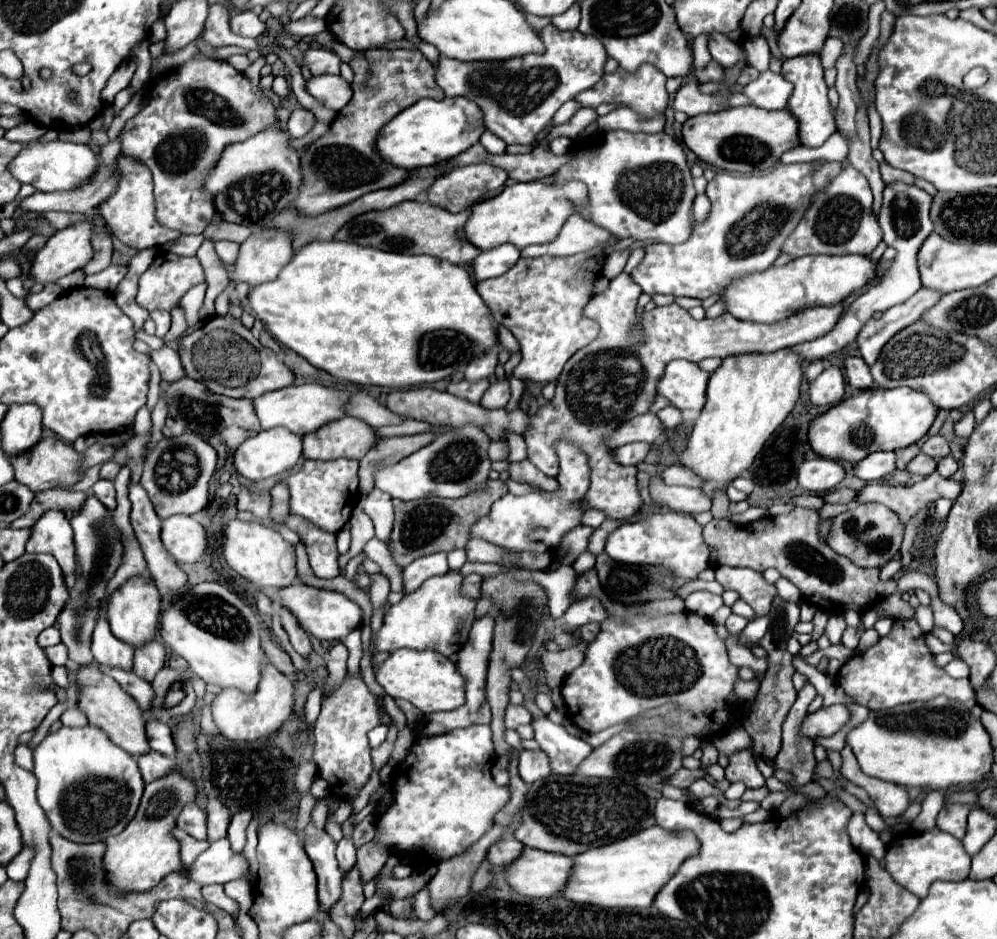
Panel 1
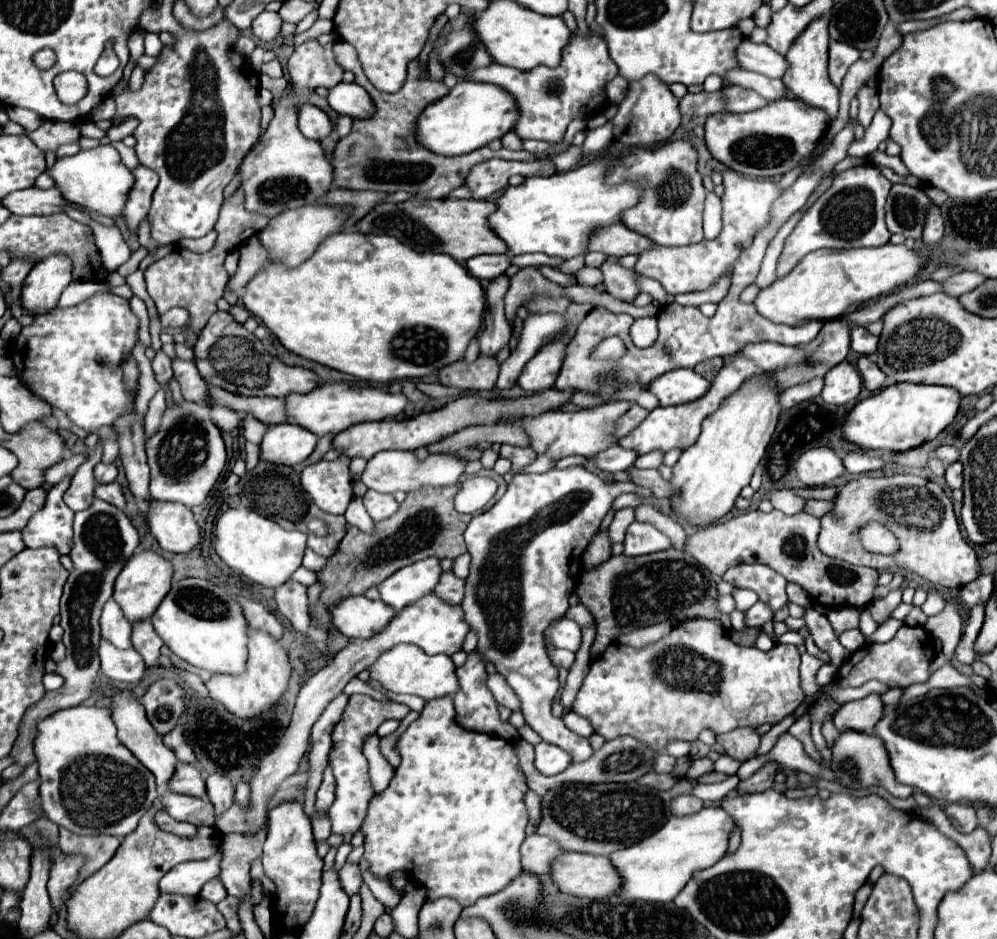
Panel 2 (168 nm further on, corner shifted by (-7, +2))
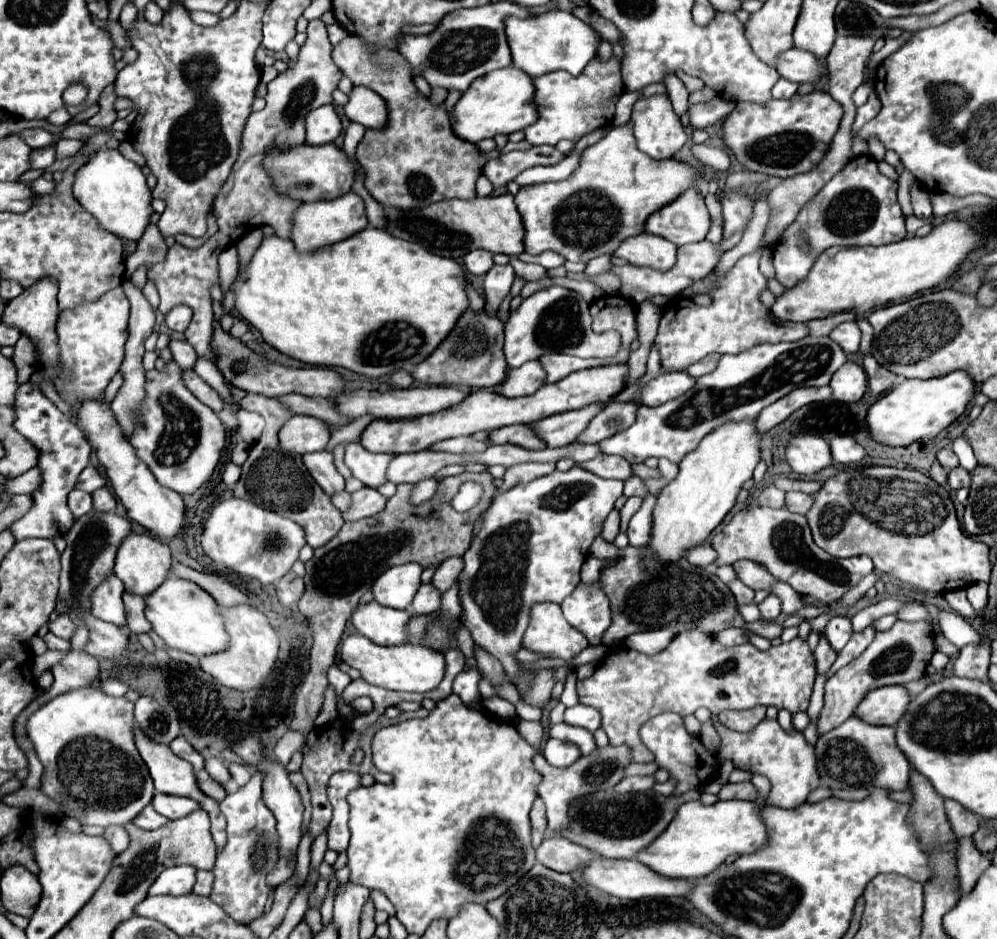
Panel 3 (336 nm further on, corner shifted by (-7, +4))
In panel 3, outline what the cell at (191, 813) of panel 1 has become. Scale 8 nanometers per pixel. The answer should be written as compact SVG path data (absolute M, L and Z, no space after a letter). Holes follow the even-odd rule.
M155 794L153 800L151 800L153 808L169 818L169 820L177 820L177 818L183 818L187 816L191 810L197 810L199 804L197 802L191 802L191 798L183 798L183 796L167 796L167 794Z

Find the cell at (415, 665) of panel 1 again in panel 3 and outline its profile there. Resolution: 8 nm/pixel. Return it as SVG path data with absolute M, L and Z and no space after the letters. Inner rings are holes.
M349 634L343 642L341 642L341 660L345 664L349 664L351 668L361 672L361 678L373 686L385 688L385 690L399 690L399 692L429 692L433 688L439 686L439 682L443 680L445 674L445 658L443 654L435 654L435 650L423 650L423 646L419 644L401 644L401 646L379 646L375 642L371 642L369 638L361 636L361 634Z

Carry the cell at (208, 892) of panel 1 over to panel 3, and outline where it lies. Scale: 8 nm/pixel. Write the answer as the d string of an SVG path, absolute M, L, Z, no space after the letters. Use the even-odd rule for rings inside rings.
M197 870L197 882L193 886L193 894L209 896L211 894L211 886L213 886L213 874L207 872L207 870Z

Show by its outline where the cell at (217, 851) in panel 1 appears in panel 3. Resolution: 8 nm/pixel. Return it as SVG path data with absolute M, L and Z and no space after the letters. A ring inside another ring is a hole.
M171 866L159 874L159 878L149 888L149 896L155 894L173 894L181 896L191 892L195 884L195 868L193 866Z

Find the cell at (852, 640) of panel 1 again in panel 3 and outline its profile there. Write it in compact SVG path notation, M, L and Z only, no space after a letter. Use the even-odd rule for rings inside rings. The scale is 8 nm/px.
M837 616L837 618L831 618L825 626L825 638L829 642L829 646L835 650L835 652L841 652L843 646L849 642L853 630L851 630L851 620L845 618L845 616Z

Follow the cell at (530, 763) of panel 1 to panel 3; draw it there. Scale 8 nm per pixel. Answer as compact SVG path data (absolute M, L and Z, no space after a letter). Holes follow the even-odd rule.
M549 738L543 750L543 756L547 758L547 762L551 762L551 766L571 766L571 762L575 762L581 756L581 750L571 742Z

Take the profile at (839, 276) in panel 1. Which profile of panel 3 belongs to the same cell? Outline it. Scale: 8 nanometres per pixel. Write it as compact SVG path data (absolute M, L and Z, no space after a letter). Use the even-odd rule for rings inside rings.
M945 220L937 224L927 236L893 242L887 246L867 248L831 248L825 250L807 282L787 290L771 306L771 312L789 322L809 322L837 312L869 312L883 304L909 300L913 294L931 290L943 282L949 282L967 256L981 246L979 232L963 220Z

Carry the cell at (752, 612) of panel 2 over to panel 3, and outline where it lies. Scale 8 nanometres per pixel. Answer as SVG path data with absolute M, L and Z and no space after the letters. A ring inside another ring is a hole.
M769 594L761 604L759 604L759 610L761 610L761 616L765 620L771 620L771 618L777 618L781 614L781 600L773 594Z

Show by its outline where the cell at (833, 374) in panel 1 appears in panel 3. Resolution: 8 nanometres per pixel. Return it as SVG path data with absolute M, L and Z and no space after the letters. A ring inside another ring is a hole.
M847 362L843 368L837 370L837 374L831 378L829 386L833 390L835 400L859 402L863 398L863 394L867 392L867 374L859 364Z

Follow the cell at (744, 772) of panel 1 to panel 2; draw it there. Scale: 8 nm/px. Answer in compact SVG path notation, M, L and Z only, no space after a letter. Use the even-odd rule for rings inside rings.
M735 728L723 736L717 736L717 744L725 748L725 754L733 760L747 762L757 756L759 736L755 728Z

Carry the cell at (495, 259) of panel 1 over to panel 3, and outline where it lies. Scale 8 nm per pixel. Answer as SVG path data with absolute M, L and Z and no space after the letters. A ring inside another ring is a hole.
M473 250L463 258L463 264L471 274L487 274L487 270L493 266L493 254L487 250Z

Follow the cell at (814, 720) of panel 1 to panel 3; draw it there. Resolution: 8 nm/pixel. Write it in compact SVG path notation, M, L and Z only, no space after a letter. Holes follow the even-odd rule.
M885 686L867 694L855 714L877 726L895 726L905 716L909 702L911 696L905 686Z

